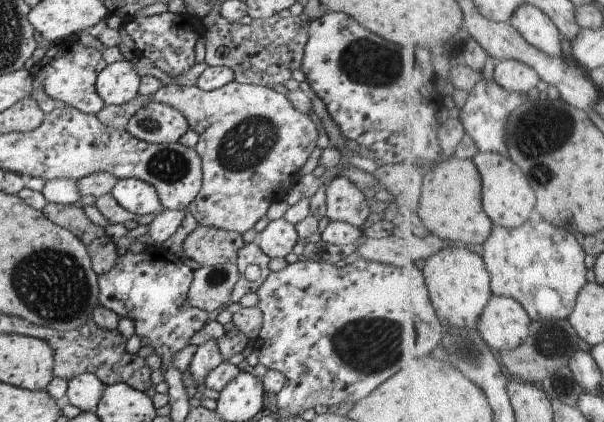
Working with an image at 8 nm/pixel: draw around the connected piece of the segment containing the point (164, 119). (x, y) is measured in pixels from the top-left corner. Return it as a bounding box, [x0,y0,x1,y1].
[126,102,189,144]

